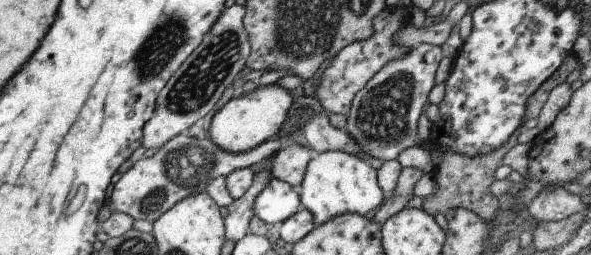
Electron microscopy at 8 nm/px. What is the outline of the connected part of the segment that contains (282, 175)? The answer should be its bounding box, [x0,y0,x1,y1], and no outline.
[271,142,312,188]

